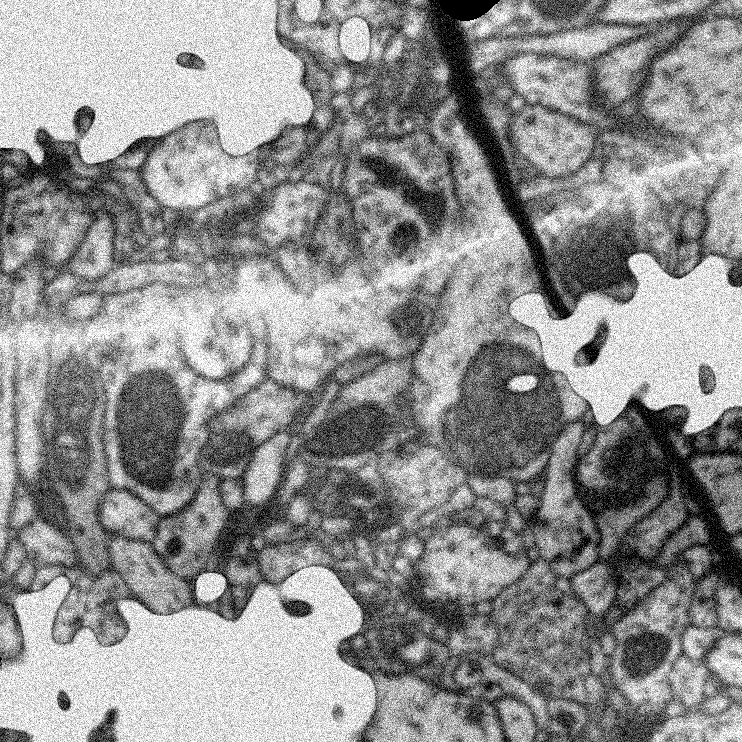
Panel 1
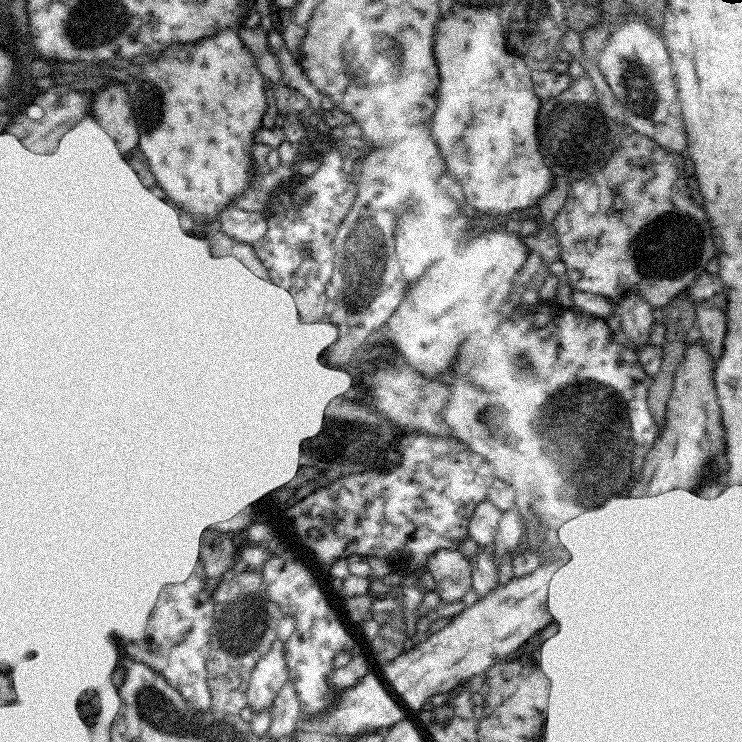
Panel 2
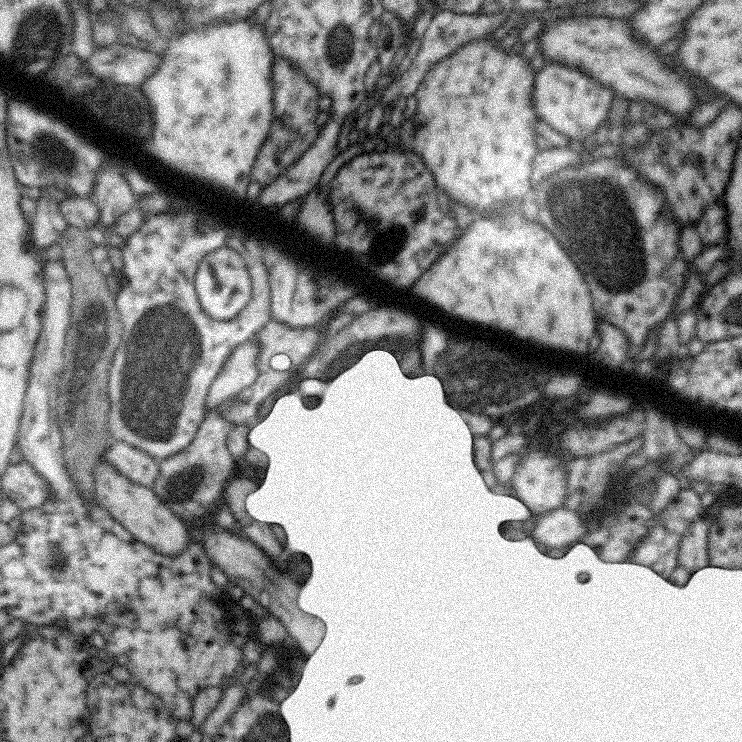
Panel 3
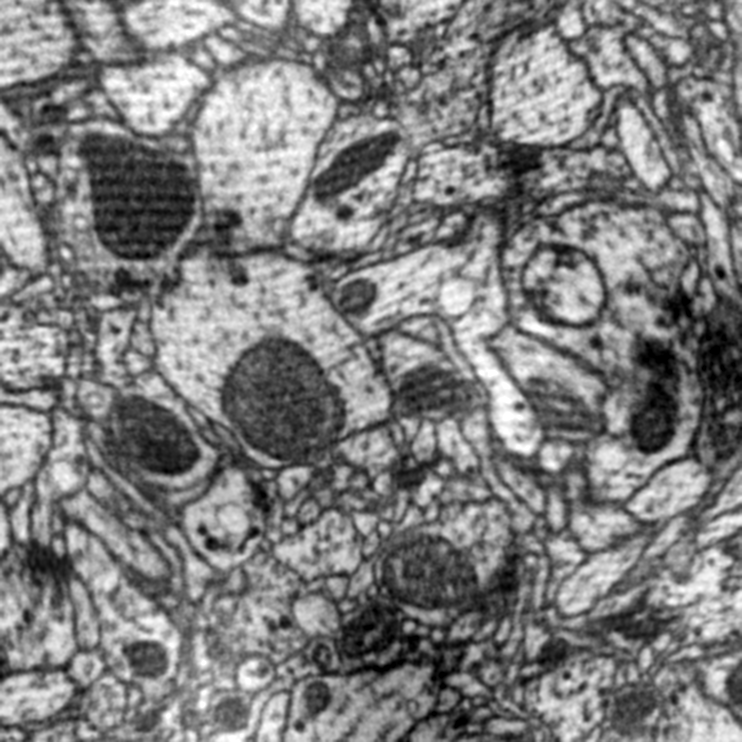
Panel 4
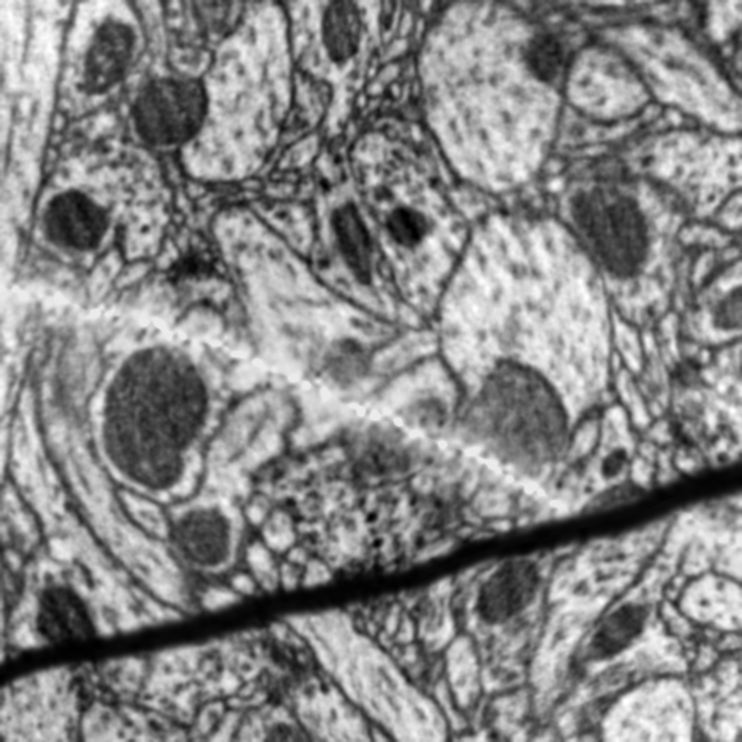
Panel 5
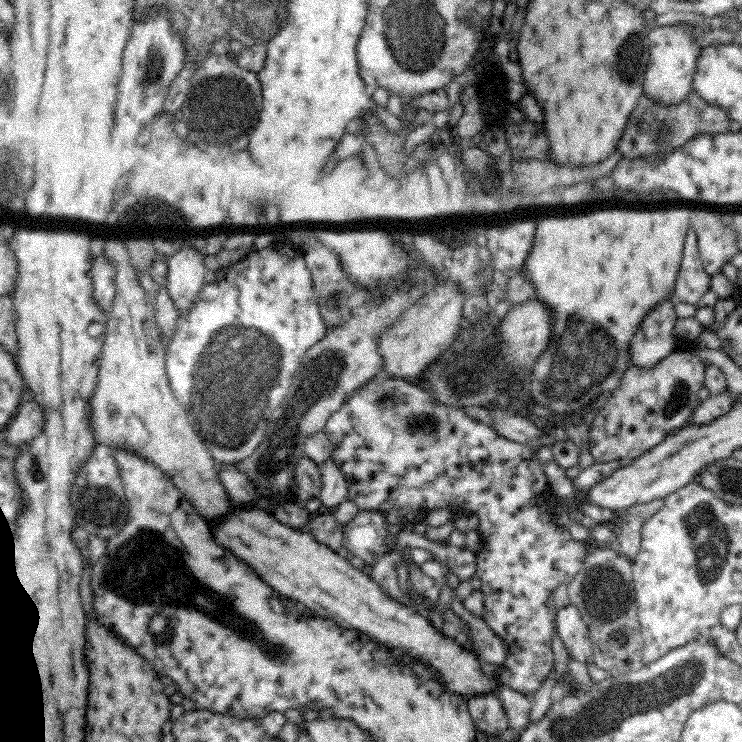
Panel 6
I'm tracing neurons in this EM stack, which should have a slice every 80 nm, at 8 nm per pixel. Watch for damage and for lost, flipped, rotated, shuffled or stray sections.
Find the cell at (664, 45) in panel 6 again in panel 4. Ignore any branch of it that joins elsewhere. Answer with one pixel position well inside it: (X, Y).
(149, 98)

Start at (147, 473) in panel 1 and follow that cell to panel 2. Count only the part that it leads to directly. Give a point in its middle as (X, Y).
(584, 404)

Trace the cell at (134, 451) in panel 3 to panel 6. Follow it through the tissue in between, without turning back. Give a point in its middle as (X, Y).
(240, 491)

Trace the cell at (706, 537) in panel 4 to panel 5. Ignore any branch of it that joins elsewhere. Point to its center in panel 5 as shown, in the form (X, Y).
(18, 524)

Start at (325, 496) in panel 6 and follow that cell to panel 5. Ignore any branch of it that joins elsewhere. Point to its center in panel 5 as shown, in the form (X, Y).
(280, 535)

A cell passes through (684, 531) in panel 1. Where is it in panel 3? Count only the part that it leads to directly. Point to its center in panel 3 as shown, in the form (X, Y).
(738, 472)

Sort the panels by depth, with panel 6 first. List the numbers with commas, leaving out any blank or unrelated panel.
6, 2, 5, 3, 1, 4

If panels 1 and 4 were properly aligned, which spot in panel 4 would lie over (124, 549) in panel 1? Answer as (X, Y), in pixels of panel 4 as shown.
(660, 522)

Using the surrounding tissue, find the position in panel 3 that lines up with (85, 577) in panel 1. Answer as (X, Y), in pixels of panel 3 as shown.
(77, 522)

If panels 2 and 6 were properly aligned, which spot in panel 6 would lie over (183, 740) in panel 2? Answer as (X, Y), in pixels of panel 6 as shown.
(664, 705)

